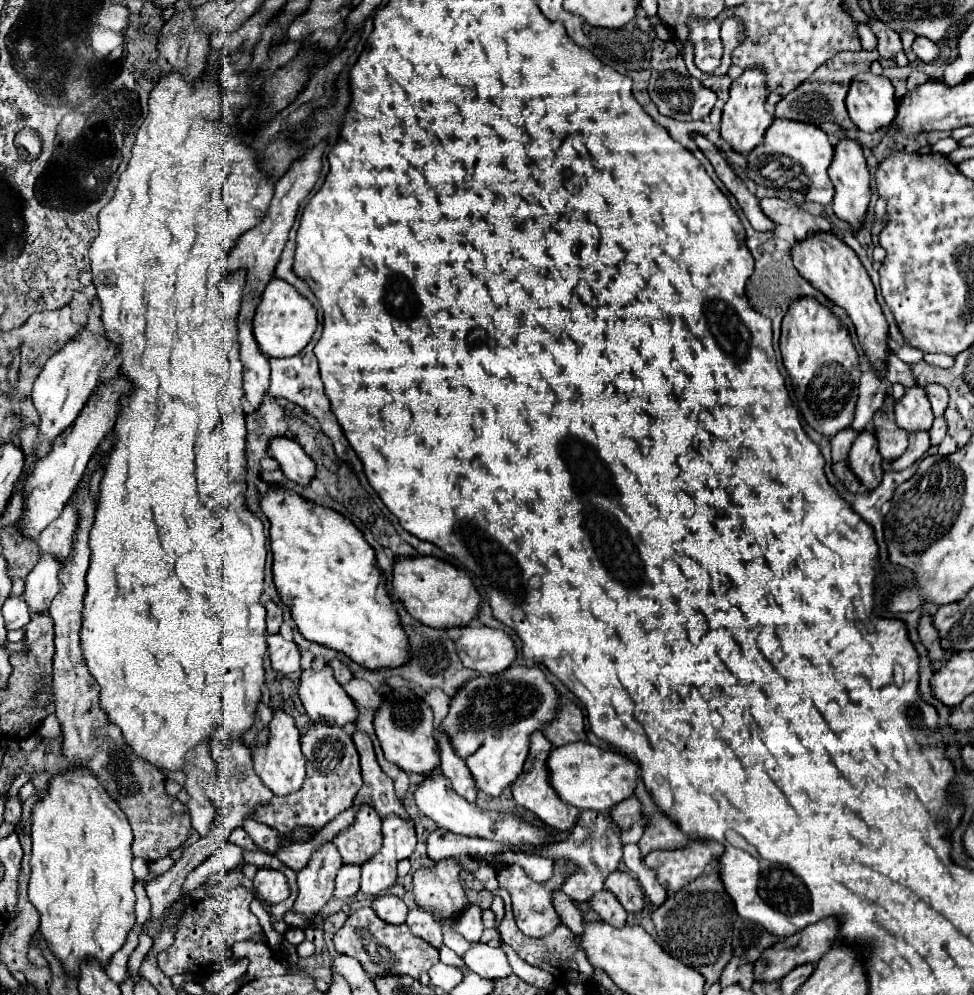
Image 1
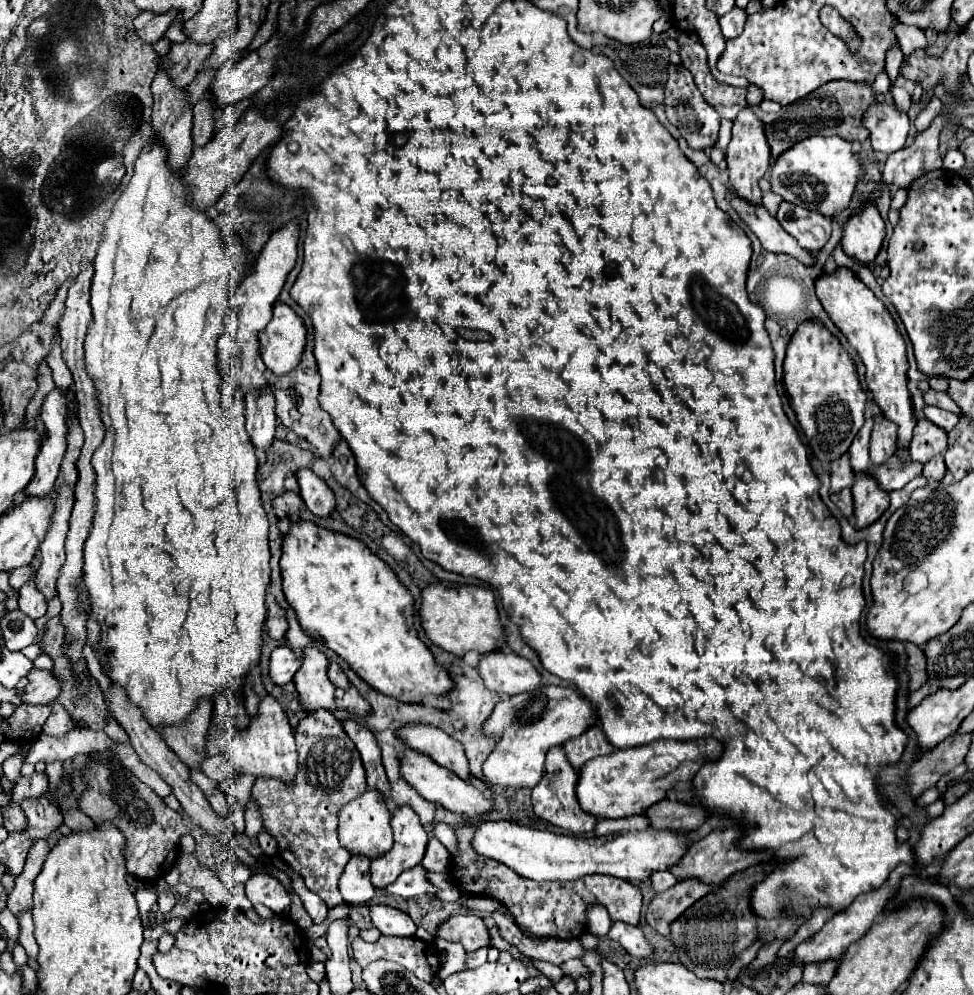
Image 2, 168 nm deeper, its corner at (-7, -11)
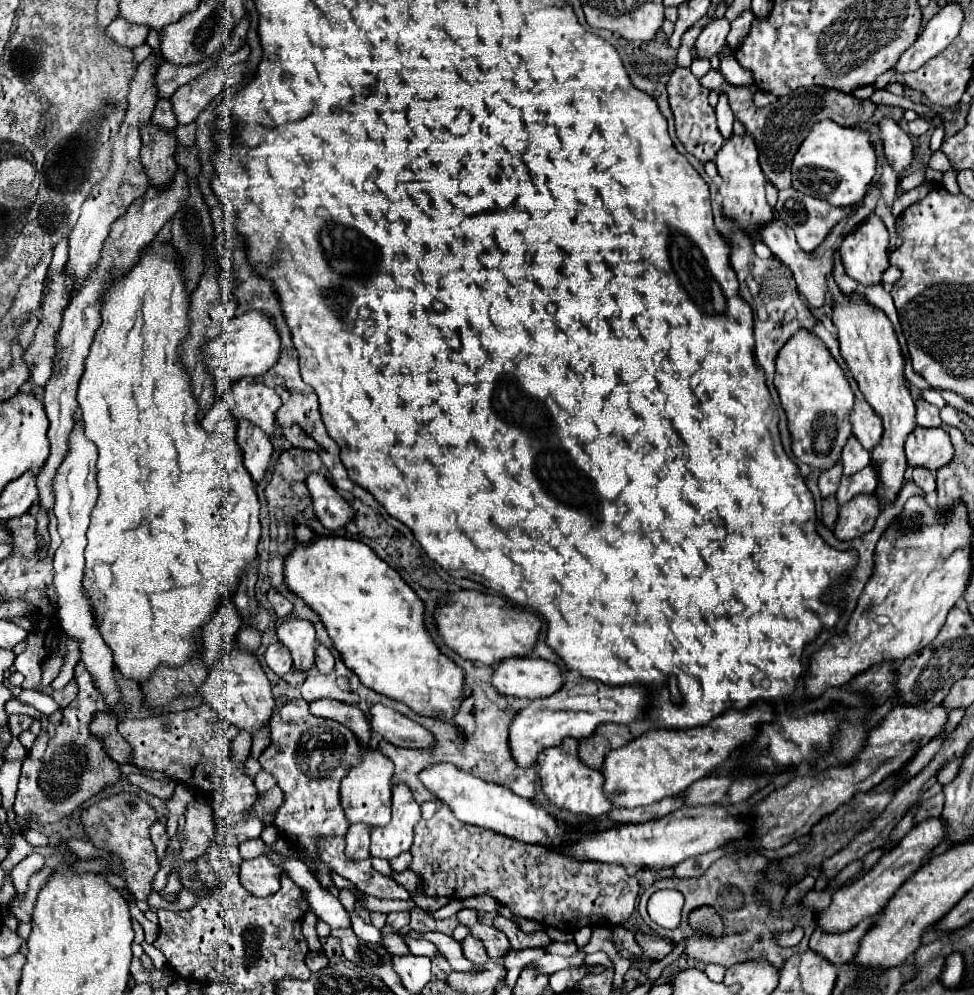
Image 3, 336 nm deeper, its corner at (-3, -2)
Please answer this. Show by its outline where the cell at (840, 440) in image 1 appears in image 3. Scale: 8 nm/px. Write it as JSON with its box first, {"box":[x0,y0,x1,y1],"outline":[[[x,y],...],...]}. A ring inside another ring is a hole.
{"box":[819,462,843,496],"outline":[[[837,462],[835,466],[823,470],[821,476],[819,476],[819,490],[821,490],[821,494],[823,494],[823,496],[835,494],[841,476],[843,476],[843,464],[841,464],[841,462]]]}

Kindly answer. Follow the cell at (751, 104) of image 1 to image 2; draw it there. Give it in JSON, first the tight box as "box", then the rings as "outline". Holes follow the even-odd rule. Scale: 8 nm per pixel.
{"box":[725,107,771,205],"outline":[[[749,107],[743,109],[733,123],[733,137],[727,145],[725,161],[727,161],[727,169],[729,169],[729,183],[731,183],[731,189],[735,191],[735,195],[749,201],[751,205],[761,205],[763,191],[759,189],[759,179],[765,177],[765,173],[771,165],[771,157],[769,157],[769,145],[767,145],[767,137],[763,131],[763,123],[755,117],[755,113]]]}

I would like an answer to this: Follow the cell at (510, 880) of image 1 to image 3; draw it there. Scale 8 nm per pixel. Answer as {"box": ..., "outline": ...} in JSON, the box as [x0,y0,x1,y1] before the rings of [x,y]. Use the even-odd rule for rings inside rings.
{"box":[409,804,639,932],"outline":[[[439,804],[431,820],[421,820],[415,826],[415,842],[411,846],[411,854],[413,862],[409,868],[421,876],[427,894],[449,898],[489,894],[497,902],[507,906],[513,914],[565,932],[577,932],[583,926],[619,926],[631,918],[635,900],[639,896],[637,878],[623,866],[603,866],[601,862],[571,862],[571,858],[563,858],[563,854],[547,854],[543,846],[523,844],[493,830],[463,824],[453,816],[447,804]]]}

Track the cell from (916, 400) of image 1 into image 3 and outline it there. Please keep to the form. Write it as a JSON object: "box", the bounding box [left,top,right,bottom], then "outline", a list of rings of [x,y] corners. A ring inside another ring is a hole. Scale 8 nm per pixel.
{"box":[905,426,953,470],"outline":[[[917,426],[905,442],[907,464],[911,466],[927,466],[929,470],[937,470],[945,466],[953,458],[953,446],[943,428],[921,428]]]}

